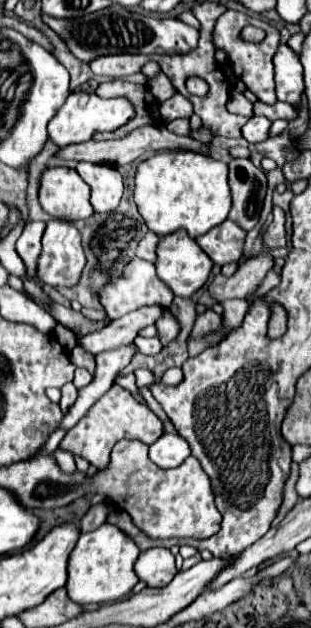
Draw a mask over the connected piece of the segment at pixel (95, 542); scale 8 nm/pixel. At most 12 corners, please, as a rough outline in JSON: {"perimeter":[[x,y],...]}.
{"perimeter":[[116,525],[82,533],[68,561],[80,605],[124,599],[140,549]]}

